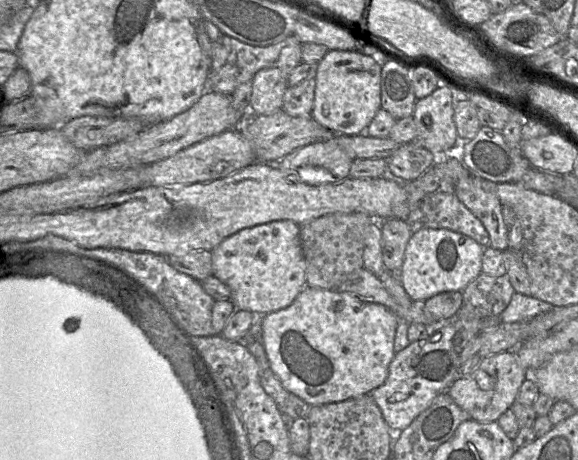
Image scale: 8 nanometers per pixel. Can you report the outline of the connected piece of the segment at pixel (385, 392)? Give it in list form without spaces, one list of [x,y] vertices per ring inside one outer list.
[[[447,322],[427,338],[412,342],[395,354],[385,382],[369,393],[379,406],[390,429],[406,429],[439,394],[447,392],[460,375],[459,355],[452,343],[455,333],[455,326]]]

